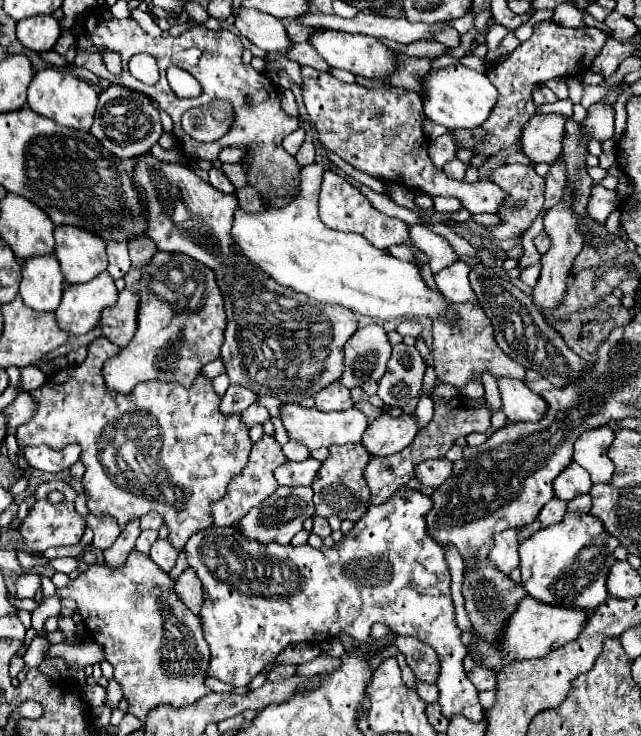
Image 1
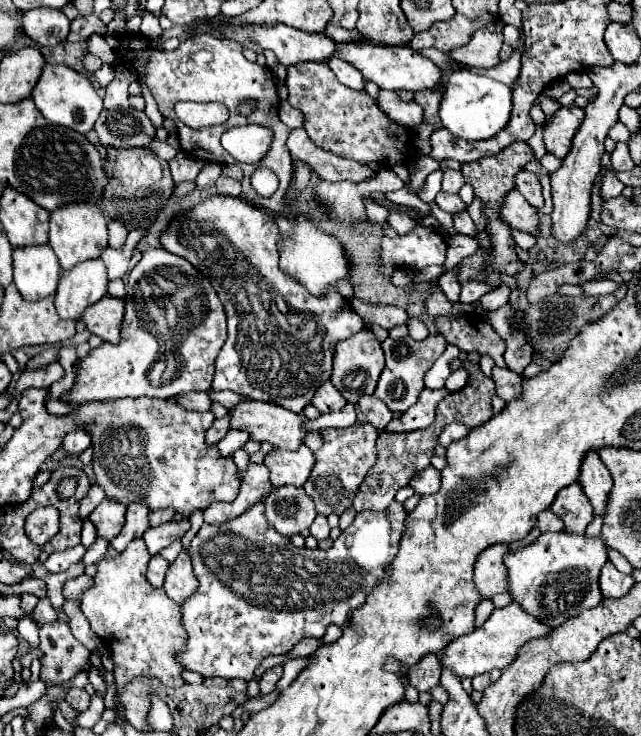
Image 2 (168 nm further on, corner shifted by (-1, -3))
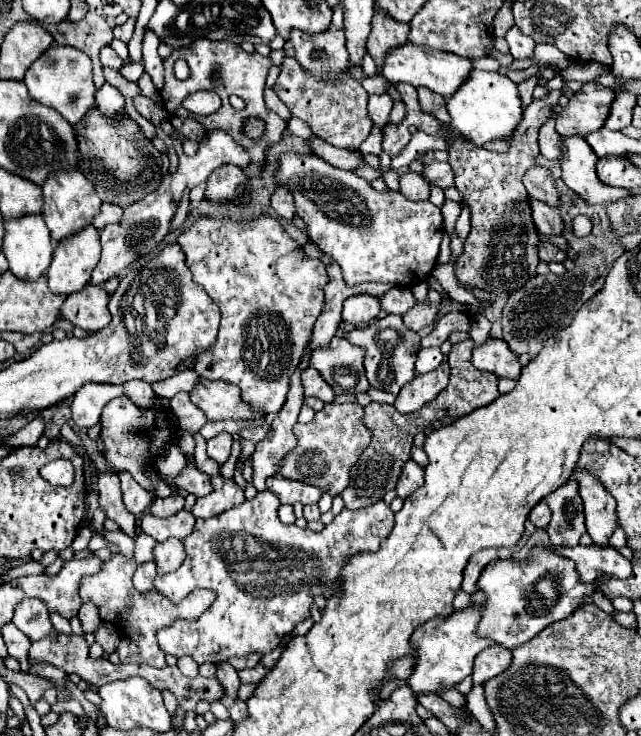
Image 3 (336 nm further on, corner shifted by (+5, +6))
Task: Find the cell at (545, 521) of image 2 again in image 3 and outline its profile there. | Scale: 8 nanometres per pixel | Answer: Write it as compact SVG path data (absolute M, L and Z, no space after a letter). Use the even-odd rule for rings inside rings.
M544 500L538 502L538 504L532 508L530 520L532 520L532 524L534 524L536 528L546 528L546 526L548 526L548 522L550 522L550 508L548 508L548 504L546 504Z

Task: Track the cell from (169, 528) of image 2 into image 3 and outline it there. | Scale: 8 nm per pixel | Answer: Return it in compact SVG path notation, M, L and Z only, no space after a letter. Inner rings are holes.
M180 510L168 518L156 518L152 514L144 514L140 520L140 526L144 534L152 536L158 542L164 542L166 538L178 538L178 540L186 538L192 532L194 522L196 518L192 516L192 512Z

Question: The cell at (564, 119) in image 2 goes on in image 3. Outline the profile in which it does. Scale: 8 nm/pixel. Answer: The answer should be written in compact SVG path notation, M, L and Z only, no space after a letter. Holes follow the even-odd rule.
M584 84L574 98L570 98L568 106L564 106L554 118L556 118L556 132L560 136L588 136L590 132L596 132L604 126L606 116L610 114L610 104L614 102L614 90L606 88L602 84Z

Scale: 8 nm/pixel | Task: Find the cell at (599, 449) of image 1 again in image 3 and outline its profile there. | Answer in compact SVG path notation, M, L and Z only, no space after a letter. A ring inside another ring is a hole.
M578 472L574 476L580 486L580 496L584 500L586 528L594 544L606 548L610 546L610 536L618 528L616 516L616 500L606 492L602 482L588 472Z

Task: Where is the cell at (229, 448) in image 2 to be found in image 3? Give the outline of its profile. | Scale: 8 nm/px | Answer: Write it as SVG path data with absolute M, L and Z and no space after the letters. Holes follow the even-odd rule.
M220 432L218 436L214 436L206 442L208 444L208 456L212 460L216 460L218 464L224 464L230 458L232 442L234 442L234 438L228 432Z

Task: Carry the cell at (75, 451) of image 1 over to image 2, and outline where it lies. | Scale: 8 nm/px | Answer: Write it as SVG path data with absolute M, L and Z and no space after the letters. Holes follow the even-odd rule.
M76 429L76 431L68 433L64 437L64 443L62 443L62 449L70 457L78 457L88 447L90 447L90 435L88 435L88 431L82 431L82 429Z

